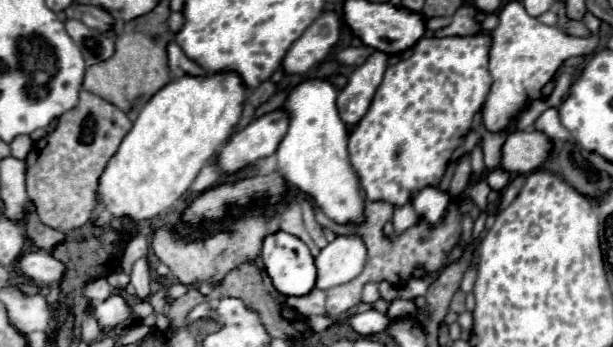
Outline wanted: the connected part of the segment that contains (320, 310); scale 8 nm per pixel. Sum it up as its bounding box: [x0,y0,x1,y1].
[286,288,326,317]

